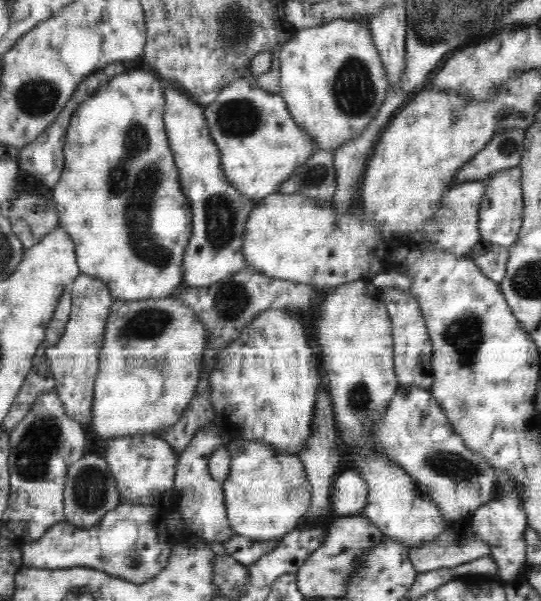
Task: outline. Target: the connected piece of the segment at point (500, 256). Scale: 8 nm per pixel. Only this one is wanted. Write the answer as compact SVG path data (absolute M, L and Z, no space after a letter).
M481 239L480 242L471 250L469 256L475 265L493 281L500 283L507 270L509 260L509 250L493 242Z

